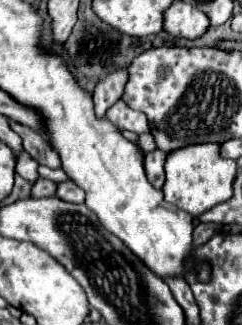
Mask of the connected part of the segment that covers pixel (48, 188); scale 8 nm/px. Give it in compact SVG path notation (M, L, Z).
M39 178L39 180L35 182L33 190L31 190L31 196L37 196L37 198L41 198L41 196L53 196L55 192L57 192L57 184L55 184L53 180L43 180L43 178Z

